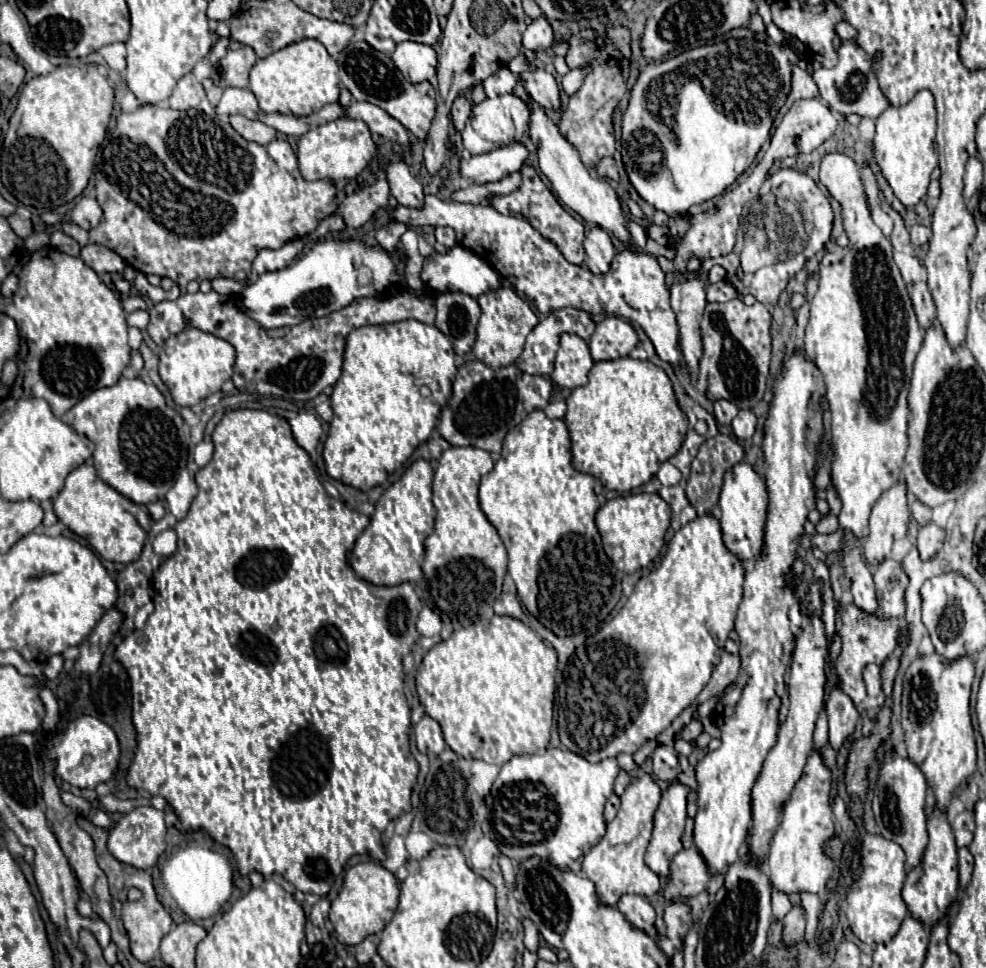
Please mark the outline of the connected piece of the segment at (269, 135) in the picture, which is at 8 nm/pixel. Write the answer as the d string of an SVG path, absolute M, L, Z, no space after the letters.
M230 116L230 126L240 134L244 136L246 140L250 142L256 142L256 144L268 144L276 138L276 130L272 130L270 126L262 124L260 120L248 120L244 116Z

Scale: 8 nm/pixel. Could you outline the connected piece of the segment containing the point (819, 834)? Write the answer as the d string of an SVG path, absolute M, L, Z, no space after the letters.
M812 750L806 760L802 778L794 786L790 800L784 806L782 822L772 838L770 852L768 852L770 882L786 894L792 894L792 892L820 894L836 868L834 858L824 854L826 842L838 834L834 826L830 790L832 790L832 772L826 766L822 754L818 750Z

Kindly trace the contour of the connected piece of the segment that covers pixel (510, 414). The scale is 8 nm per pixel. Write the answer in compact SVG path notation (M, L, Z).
M468 360L458 368L452 400L442 408L438 422L438 432L452 446L464 446L464 440L470 446L482 448L486 452L500 452L504 436L518 424L526 414L534 410L544 410L552 398L552 382L544 376L532 376L516 366L500 368L498 372L488 368L478 360Z

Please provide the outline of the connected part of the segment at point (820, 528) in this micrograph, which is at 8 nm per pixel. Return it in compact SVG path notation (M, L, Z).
M824 514L820 520L818 520L818 524L816 524L816 532L820 532L820 534L828 534L828 532L834 532L838 528L838 518L834 516L834 514Z

